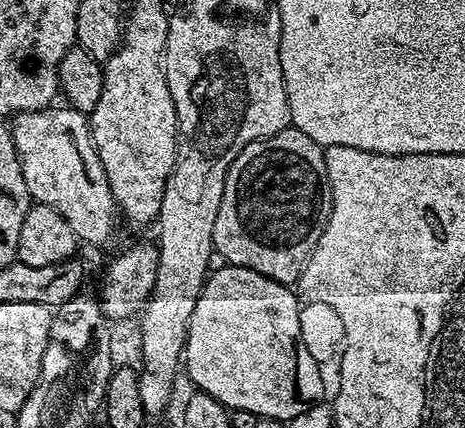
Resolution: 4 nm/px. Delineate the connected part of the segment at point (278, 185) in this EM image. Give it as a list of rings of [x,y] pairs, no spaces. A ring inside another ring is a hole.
[[[288,127],[272,137],[262,137],[249,143],[233,159],[225,179],[225,191],[221,195],[221,211],[217,211],[217,223],[213,223],[213,249],[224,258],[226,264],[249,267],[277,283],[291,287],[298,282],[309,255],[321,239],[321,231],[327,226],[331,214],[331,184],[327,178],[324,146],[317,144],[299,129]],[[291,213],[291,221],[299,225],[299,233],[283,216]]]

